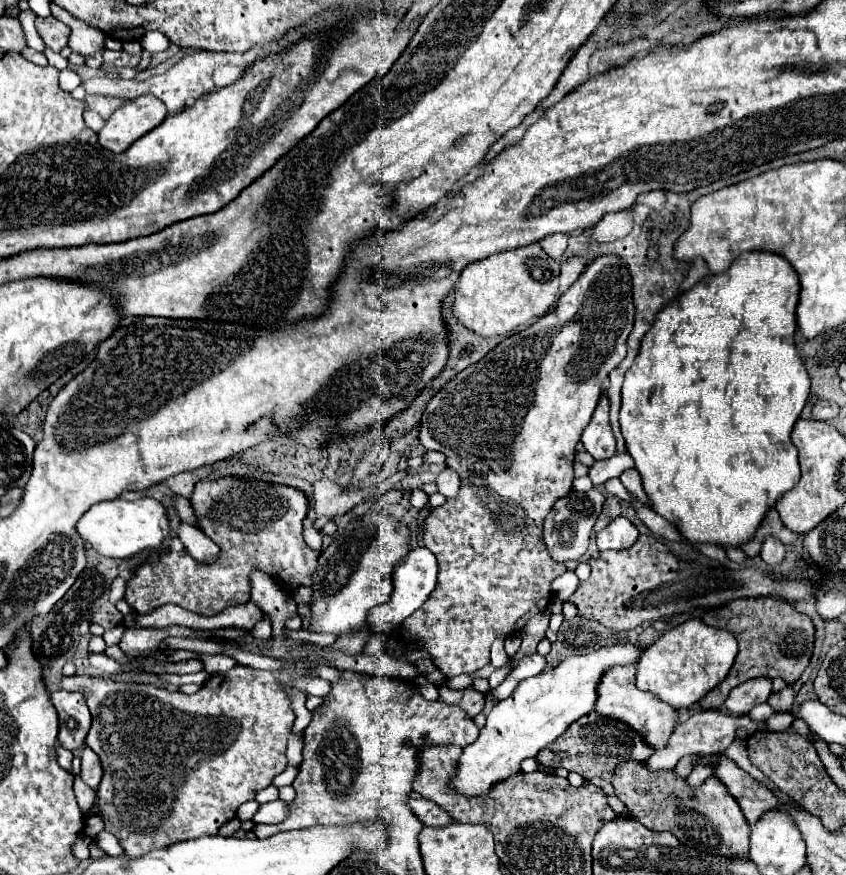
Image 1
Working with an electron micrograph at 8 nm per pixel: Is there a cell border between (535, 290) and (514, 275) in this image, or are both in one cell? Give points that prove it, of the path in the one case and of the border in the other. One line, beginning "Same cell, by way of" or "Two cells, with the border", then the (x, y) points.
Same cell, by way of (523, 285)

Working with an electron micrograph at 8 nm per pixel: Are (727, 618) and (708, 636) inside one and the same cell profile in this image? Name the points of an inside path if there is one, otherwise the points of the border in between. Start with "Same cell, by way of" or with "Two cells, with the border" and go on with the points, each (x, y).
Two cells, with the border (696, 616), (701, 618), (707, 625), (730, 631), (738, 643), (738, 653), (735, 657), (733, 668), (721, 683), (713, 687), (712, 691), (709, 691)

